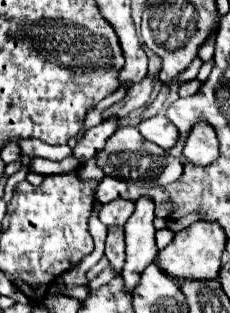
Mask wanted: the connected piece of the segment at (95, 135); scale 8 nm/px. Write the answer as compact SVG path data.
M103 120L101 124L89 128L85 132L85 136L73 148L73 156L85 164L91 156L95 156L97 150L101 150L105 146L105 140L117 130L117 124L119 124L119 120Z

